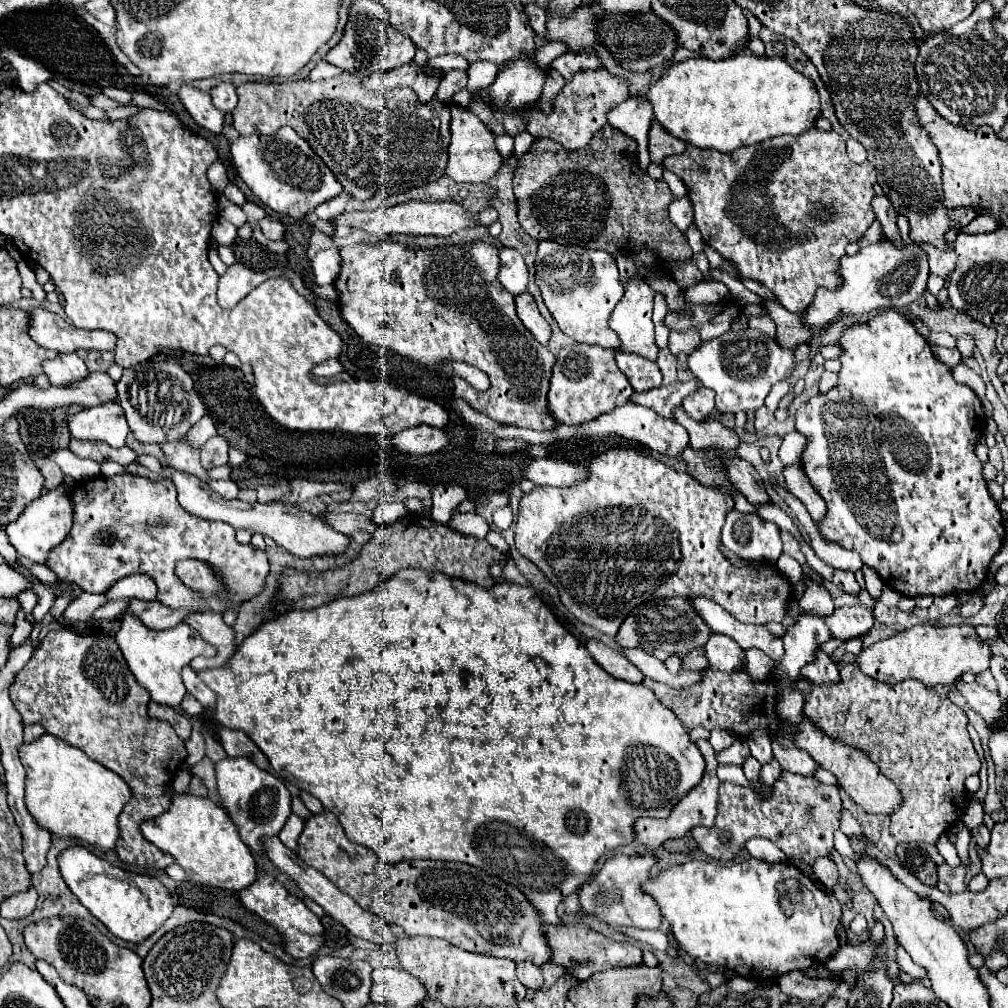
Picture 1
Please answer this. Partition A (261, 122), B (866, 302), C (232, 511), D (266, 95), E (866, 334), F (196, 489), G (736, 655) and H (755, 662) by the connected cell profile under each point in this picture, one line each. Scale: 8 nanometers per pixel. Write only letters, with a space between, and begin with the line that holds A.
A D
B
C F
E
G
H

